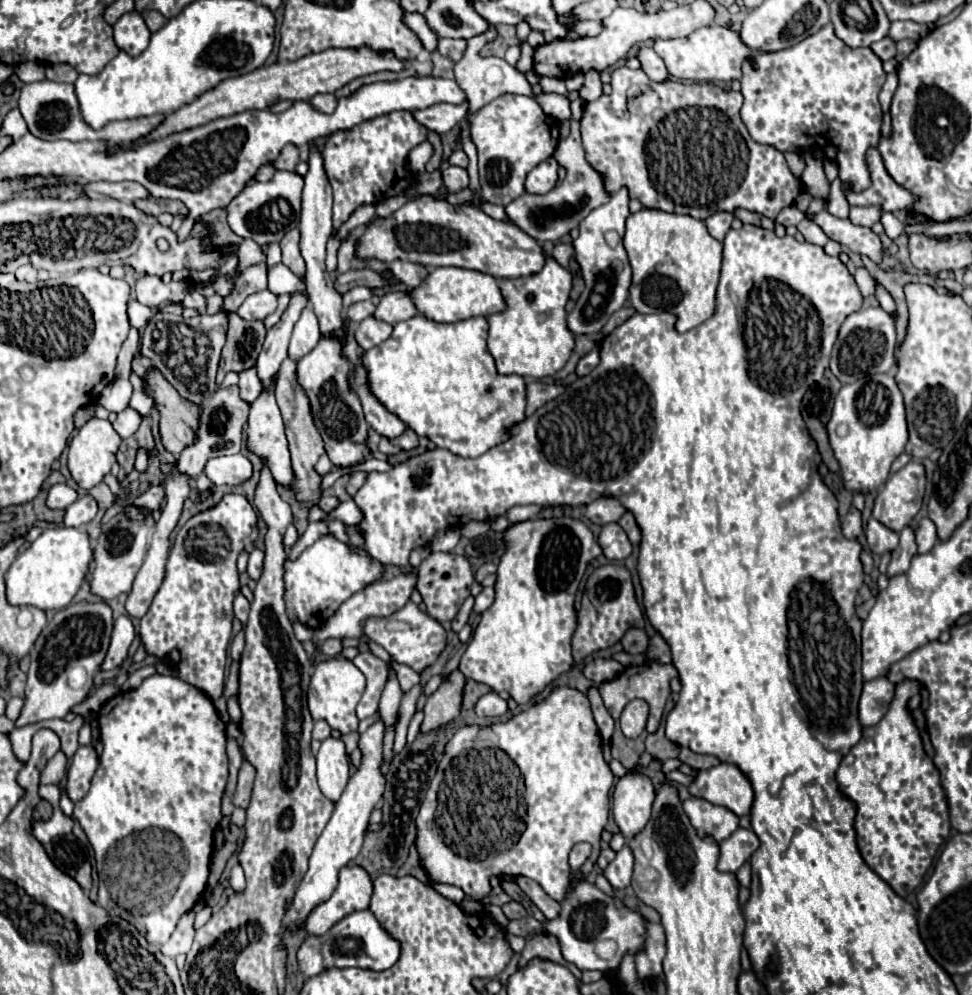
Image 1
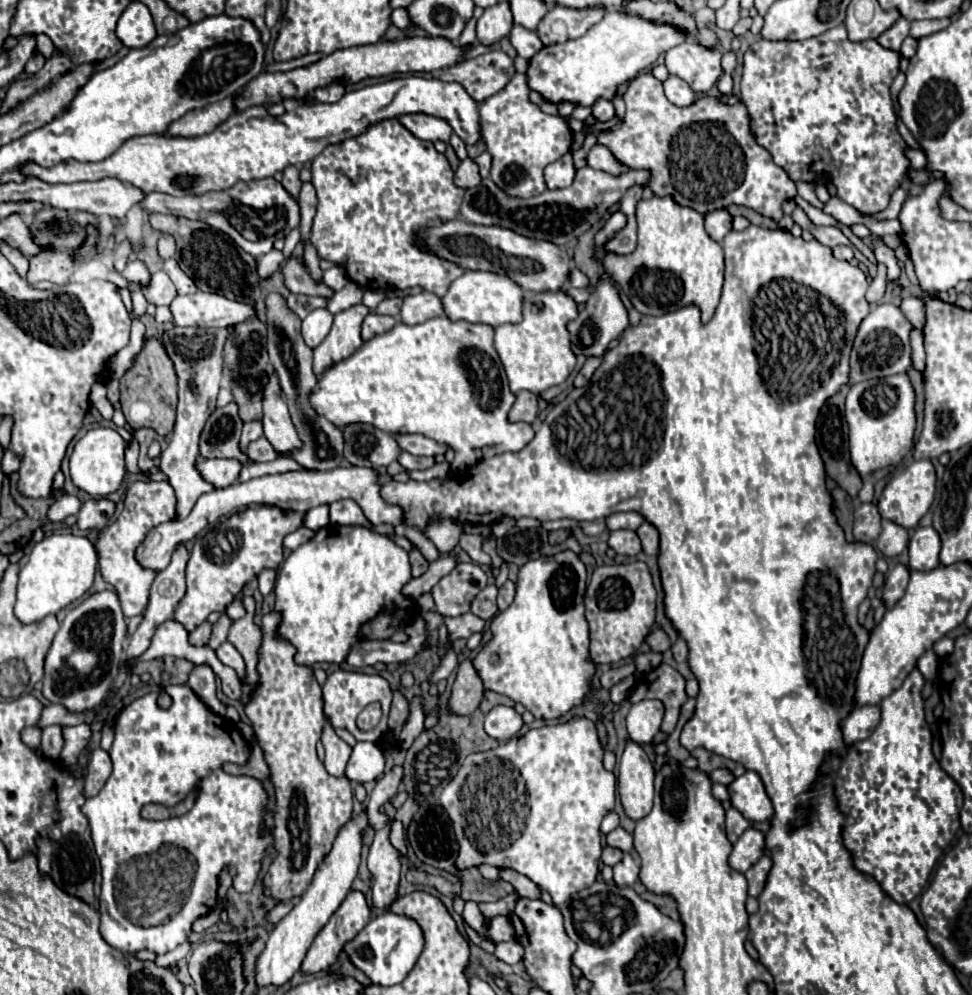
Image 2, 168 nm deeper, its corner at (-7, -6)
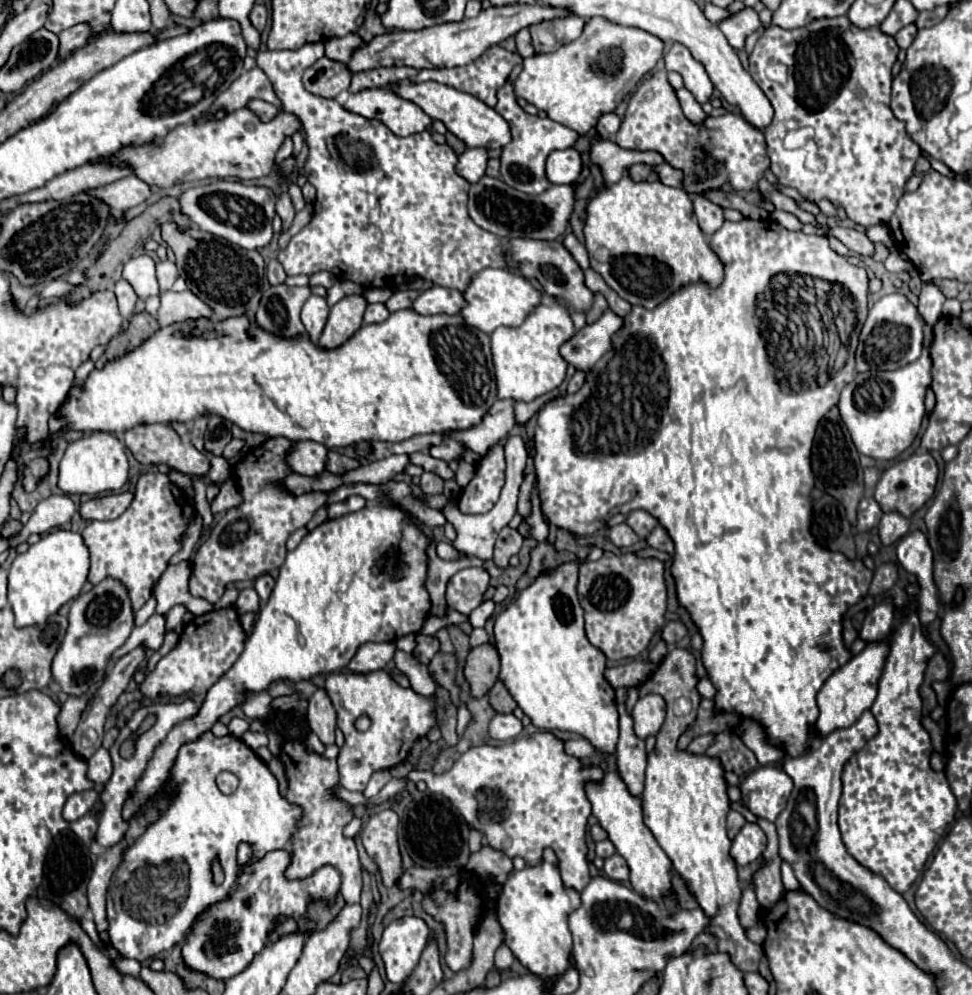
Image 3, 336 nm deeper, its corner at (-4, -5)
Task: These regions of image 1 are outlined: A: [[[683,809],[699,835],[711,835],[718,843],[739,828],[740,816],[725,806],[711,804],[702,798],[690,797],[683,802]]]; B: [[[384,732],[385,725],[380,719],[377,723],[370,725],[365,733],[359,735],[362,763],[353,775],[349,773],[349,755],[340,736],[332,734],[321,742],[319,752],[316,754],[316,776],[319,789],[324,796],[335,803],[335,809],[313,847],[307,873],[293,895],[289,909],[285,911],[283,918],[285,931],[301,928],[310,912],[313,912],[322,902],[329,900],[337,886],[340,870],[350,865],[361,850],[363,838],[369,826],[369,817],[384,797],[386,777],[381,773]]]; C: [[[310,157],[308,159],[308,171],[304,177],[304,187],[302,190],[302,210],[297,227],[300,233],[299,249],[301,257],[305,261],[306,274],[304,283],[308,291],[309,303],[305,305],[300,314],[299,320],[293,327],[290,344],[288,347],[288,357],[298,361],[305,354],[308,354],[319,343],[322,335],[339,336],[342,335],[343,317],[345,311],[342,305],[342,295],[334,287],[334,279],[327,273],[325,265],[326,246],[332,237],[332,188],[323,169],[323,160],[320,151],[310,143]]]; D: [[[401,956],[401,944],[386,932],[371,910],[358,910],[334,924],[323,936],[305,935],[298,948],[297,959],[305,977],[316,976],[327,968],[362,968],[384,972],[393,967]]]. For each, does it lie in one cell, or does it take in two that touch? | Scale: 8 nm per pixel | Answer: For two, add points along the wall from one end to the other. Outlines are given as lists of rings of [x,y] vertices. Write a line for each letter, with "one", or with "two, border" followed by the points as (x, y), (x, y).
A: one
B: two, border (350, 775), (343, 789), (336, 803)
C: two, border (309, 301), (316, 318), (322, 334)
D: one

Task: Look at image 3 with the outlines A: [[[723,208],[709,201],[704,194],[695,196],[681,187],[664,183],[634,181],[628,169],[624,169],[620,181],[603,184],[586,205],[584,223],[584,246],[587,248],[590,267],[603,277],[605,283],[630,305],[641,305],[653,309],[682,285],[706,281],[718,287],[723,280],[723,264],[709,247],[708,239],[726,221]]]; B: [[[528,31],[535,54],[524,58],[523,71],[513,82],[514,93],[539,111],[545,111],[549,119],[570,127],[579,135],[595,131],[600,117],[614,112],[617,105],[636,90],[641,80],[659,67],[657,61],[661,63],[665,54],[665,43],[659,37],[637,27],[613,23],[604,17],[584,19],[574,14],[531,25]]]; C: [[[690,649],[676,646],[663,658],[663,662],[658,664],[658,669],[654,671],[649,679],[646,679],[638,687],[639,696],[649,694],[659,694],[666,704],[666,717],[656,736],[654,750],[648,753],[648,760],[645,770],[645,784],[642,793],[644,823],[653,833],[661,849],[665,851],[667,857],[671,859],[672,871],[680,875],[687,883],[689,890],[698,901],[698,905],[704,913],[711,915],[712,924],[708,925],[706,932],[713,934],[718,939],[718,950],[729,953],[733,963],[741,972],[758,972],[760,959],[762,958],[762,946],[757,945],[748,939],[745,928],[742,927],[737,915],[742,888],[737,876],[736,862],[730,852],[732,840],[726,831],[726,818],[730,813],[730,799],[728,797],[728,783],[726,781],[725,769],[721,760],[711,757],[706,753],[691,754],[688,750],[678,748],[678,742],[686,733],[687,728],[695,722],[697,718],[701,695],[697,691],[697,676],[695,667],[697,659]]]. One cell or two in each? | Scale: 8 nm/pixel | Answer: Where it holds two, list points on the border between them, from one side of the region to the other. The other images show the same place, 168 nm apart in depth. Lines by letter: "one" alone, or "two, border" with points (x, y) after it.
A: two, border (692, 196), (693, 215), (697, 220), (698, 227), (707, 239)
B: two, border (586, 19), (580, 34), (576, 38), (552, 51), (535, 54)
C: one

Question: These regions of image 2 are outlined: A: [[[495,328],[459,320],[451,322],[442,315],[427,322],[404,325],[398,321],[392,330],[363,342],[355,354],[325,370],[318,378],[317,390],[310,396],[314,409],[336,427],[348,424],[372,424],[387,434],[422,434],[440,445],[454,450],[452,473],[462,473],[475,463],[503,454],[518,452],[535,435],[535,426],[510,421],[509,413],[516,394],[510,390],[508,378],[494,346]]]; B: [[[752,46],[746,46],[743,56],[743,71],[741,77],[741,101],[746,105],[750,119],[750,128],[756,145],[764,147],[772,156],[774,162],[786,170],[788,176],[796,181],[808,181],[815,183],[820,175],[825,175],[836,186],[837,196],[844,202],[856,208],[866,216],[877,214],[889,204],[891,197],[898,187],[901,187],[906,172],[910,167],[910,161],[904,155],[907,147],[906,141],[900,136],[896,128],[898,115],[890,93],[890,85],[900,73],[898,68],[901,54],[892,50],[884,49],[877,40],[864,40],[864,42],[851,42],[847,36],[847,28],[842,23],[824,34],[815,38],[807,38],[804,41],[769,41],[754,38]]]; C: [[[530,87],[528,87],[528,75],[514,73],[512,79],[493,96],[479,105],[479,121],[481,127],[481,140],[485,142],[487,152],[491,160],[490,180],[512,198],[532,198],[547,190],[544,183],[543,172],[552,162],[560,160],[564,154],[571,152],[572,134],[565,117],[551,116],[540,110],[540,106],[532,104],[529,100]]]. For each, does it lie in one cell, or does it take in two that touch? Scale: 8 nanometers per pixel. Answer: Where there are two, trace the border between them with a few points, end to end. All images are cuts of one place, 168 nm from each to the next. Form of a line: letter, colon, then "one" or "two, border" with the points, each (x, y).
A: one
B: one
C: one

